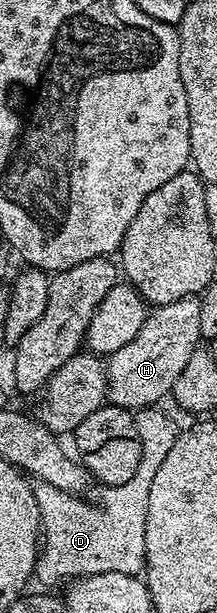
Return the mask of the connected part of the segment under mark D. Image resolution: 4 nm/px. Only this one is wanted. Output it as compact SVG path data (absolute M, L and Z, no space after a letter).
M157 410L143 413L140 418L142 459L136 474L123 486L103 489L102 506L81 502L83 499L79 495L52 488L52 484L47 482L38 482L34 486L42 529L38 563L34 566L33 577L46 585L43 587L54 588L50 586L57 582L85 579L106 572L124 572L135 576L143 573L146 564L144 528L149 488L160 464L164 464L164 456L172 452L172 444L176 444L180 433L180 426L164 411Z

